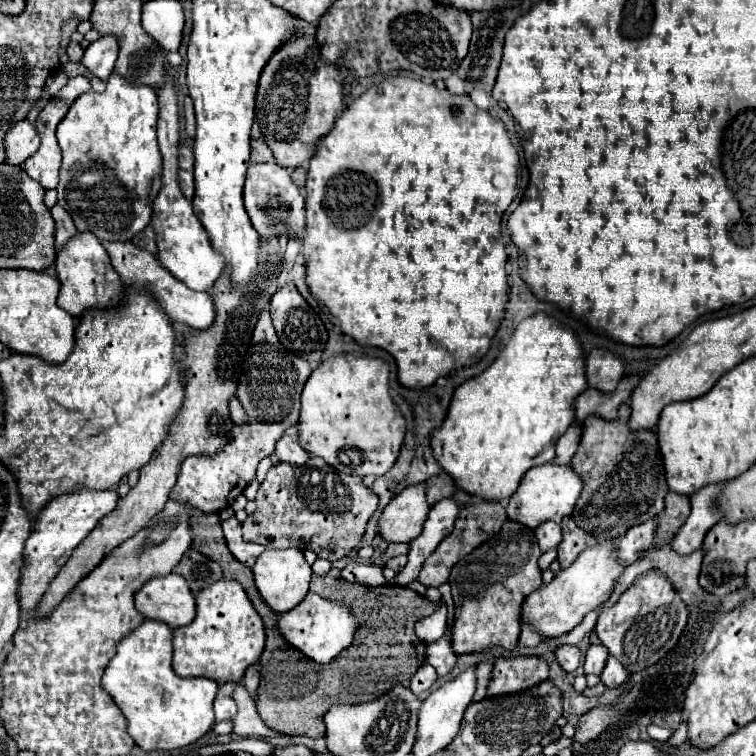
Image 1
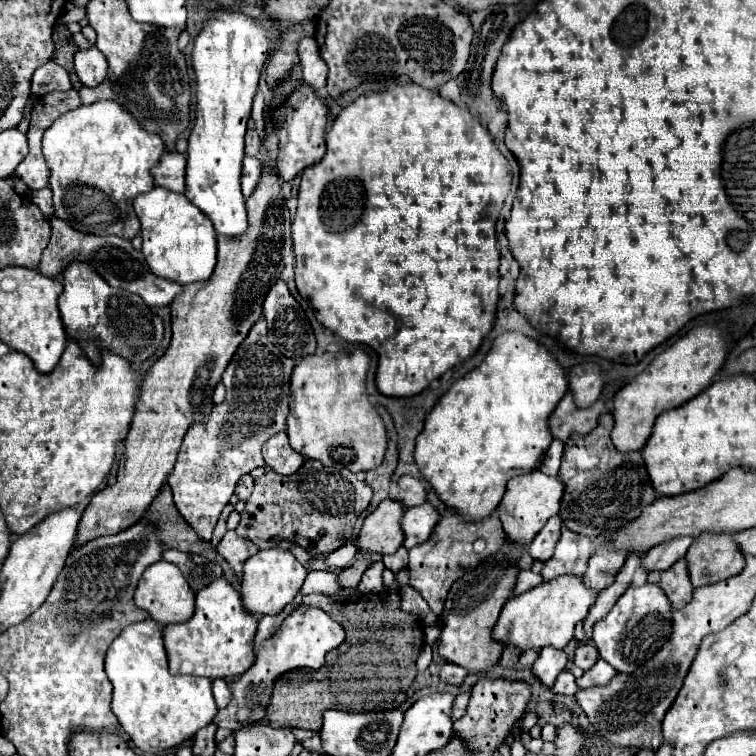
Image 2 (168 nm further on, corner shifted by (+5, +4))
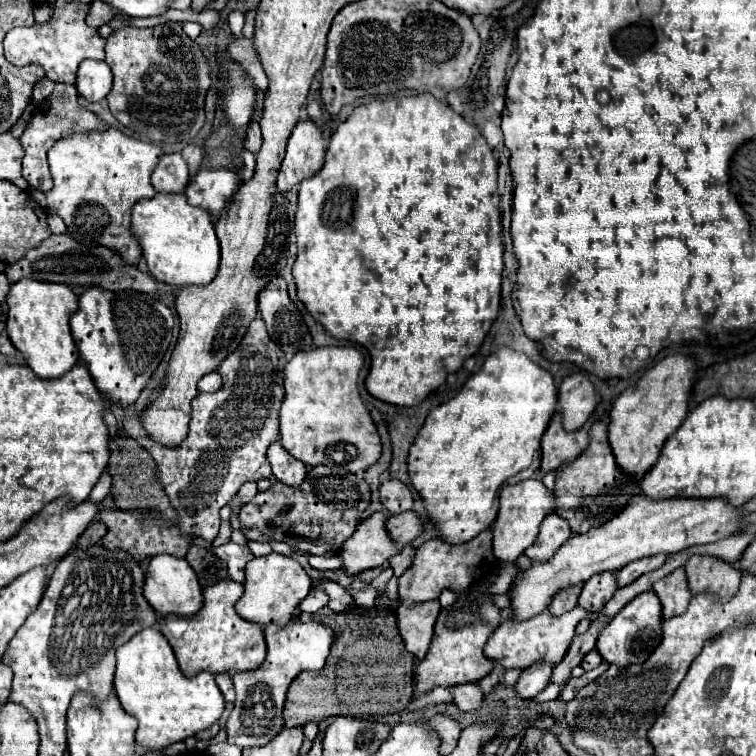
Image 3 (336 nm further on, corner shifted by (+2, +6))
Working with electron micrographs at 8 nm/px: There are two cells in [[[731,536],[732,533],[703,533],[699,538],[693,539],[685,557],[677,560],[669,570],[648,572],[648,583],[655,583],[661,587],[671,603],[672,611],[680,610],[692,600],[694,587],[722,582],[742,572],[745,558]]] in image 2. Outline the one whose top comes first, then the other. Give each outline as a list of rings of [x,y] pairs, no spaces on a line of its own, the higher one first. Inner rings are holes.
[[[703,533],[693,539],[685,554],[693,587],[722,582],[742,572],[745,558],[731,536],[732,533]]]
[[[685,557],[677,560],[669,570],[648,572],[647,581],[661,587],[671,603],[672,611],[680,610],[692,600],[694,587],[689,578]]]

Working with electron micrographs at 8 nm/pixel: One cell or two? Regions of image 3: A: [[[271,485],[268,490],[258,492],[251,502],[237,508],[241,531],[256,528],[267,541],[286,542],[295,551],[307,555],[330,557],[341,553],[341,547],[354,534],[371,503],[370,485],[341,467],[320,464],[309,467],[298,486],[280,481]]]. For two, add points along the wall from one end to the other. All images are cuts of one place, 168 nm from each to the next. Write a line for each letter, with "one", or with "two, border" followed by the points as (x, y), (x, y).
A: one

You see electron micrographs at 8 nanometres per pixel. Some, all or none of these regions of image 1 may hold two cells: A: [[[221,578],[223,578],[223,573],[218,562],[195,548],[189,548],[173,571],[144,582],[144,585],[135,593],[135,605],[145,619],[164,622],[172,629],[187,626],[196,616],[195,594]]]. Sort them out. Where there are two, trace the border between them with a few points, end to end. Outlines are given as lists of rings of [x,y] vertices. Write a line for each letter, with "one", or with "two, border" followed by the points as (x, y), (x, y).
A: two, border (172, 571), (178, 573), (183, 578), (194, 595)

